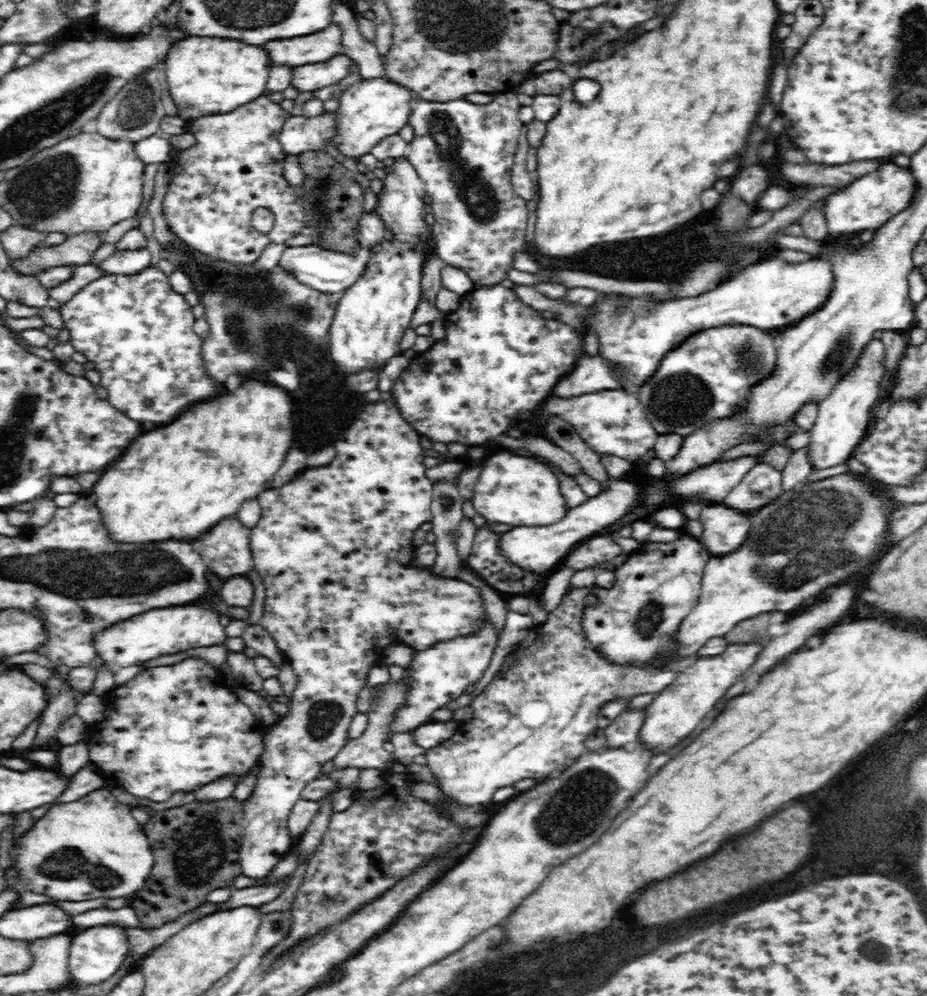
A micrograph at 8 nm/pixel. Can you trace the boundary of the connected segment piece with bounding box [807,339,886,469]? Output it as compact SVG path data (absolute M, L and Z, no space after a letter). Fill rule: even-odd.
M880 339L868 342L854 366L834 384L829 397L820 402L816 423L811 428L811 438L807 445L814 469L846 464L861 438L864 438L871 411L885 393L881 386L885 373L885 356L885 346Z

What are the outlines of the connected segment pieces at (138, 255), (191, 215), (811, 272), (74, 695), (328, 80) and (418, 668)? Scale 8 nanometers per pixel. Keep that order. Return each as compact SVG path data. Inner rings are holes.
M146 247L140 250L120 250L116 249L113 254L106 257L99 263L91 263L103 274L110 275L134 275L143 269L150 267L150 252Z
M266 90L256 100L230 113L190 118L185 124L184 132L193 135L196 143L186 150L180 150L174 161L170 162L171 178L166 186L161 210L168 228L196 253L214 256L236 265L252 264L270 242L282 244L284 240L304 232L303 199L298 189L292 188L284 177L284 164L288 155L284 153L279 140L280 132L291 113L284 110L281 103L272 101L271 94L270 90ZM258 208L266 208L274 215L274 226L268 234L260 234L250 220Z
M826 254L814 255L806 262L792 263L777 256L763 261L762 264L750 264L748 268L741 266L742 272L736 274L730 282L722 282L714 290L709 290L697 297L660 301L660 304L651 307L648 307L650 304L646 302L646 298L634 298L630 300L628 308L624 308L624 312L622 310L618 312L614 298L604 296L592 306L592 314L588 322L590 322L590 328L598 330L600 334L602 357L611 364L625 368L626 382L622 382L622 389L634 393L637 392L638 386L653 377L654 370L658 368L658 364L666 357L666 354L700 330L726 325L748 325L764 330L788 328L808 316L810 310L814 310L814 306L822 306L822 298L830 294L830 266L822 262L822 257L826 257Z
M63 676L60 691L50 699L48 708L43 711L37 735L33 740L38 748L46 748L47 742L56 738L56 730L60 724L66 722L69 716L76 714L79 698L93 692L93 689L84 691L84 693L78 692L69 686L67 680L68 677Z
M344 53L316 64L303 64L293 68L292 84L299 92L314 92L332 86L353 73L354 62Z
M487 616L483 619L482 630L472 636L452 638L430 649L414 651L413 658L405 669L407 684L404 688L404 702L392 712L392 722L386 728L386 740L390 740L393 734L412 732L420 725L431 722L434 710L456 700L466 692L467 687L471 688L479 682L488 670L499 636L500 631L494 627L490 616Z

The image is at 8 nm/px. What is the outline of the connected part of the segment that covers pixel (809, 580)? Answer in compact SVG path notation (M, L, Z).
M842 473L840 476L828 477L822 482L801 484L798 492L788 491L773 500L770 504L758 509L752 514L754 530L750 536L734 550L734 554L726 554L722 558L710 558L704 567L701 595L698 604L694 606L681 628L676 634L681 642L678 658L695 654L698 649L706 645L711 638L723 637L738 622L748 618L755 618L772 610L796 610L798 606L812 604L814 598L828 586L844 582L848 576L856 574L858 570L872 564L878 552L884 548L886 542L886 528L889 528L888 502L874 494L876 482L872 476L856 476L856 474Z

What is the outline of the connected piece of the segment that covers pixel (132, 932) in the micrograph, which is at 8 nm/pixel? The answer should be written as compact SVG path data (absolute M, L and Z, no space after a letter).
M204 901L199 907L195 908L195 913L192 913L192 911L185 912L176 920L167 922L158 928L138 929L126 927L125 931L129 938L129 954L138 961L142 960L156 947L166 942L166 939L169 939L179 930L182 930L186 924L189 925L194 920L200 919L200 916L205 917L210 912L216 913L216 905Z

